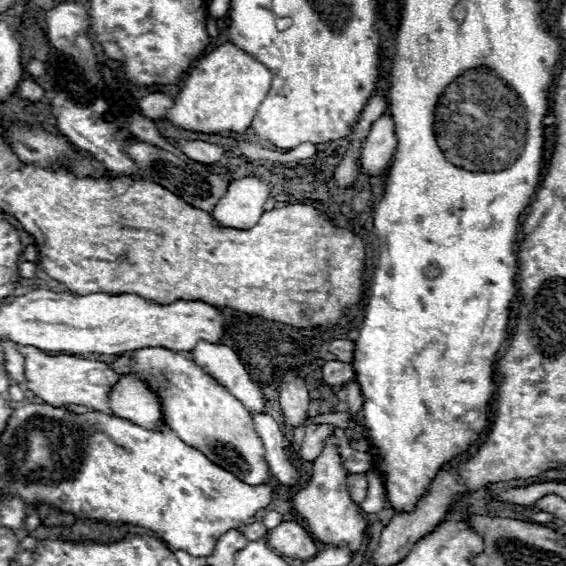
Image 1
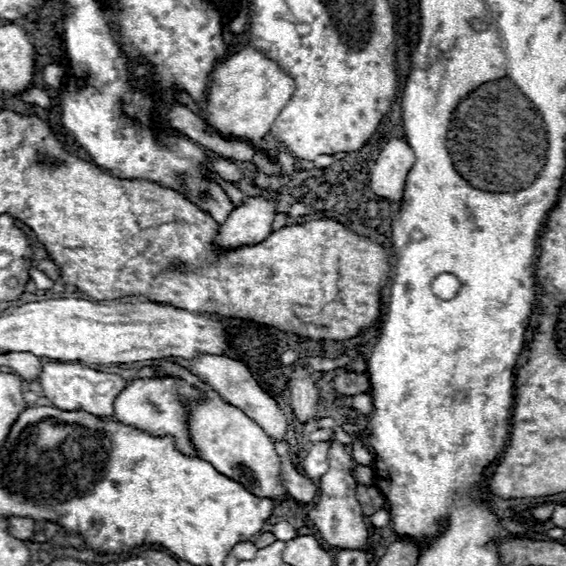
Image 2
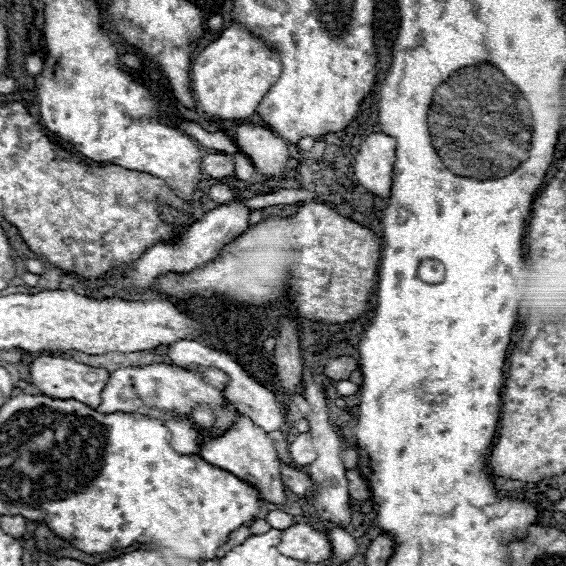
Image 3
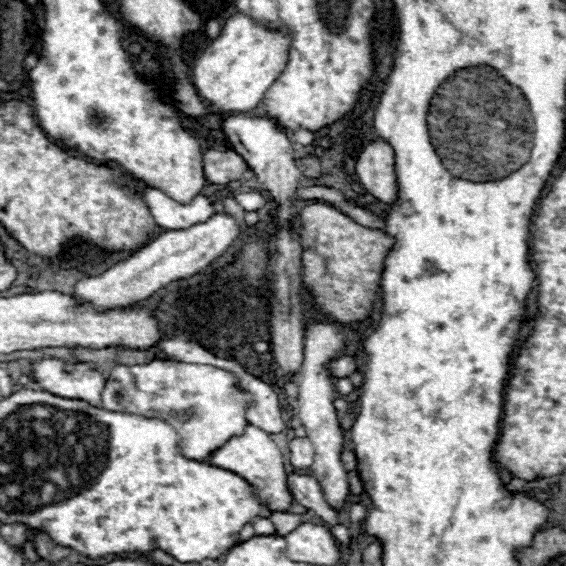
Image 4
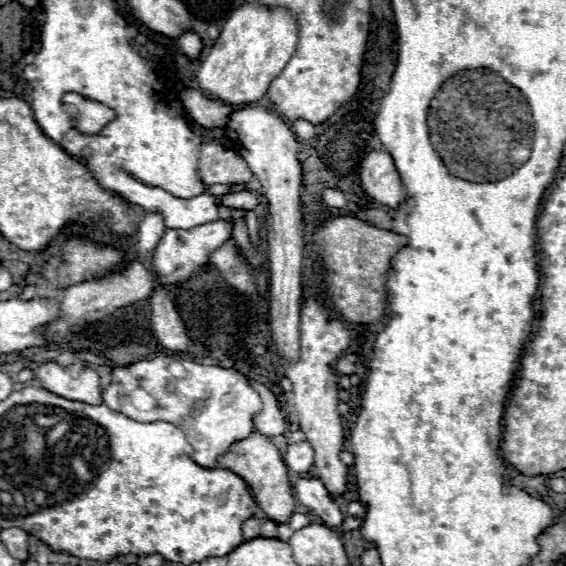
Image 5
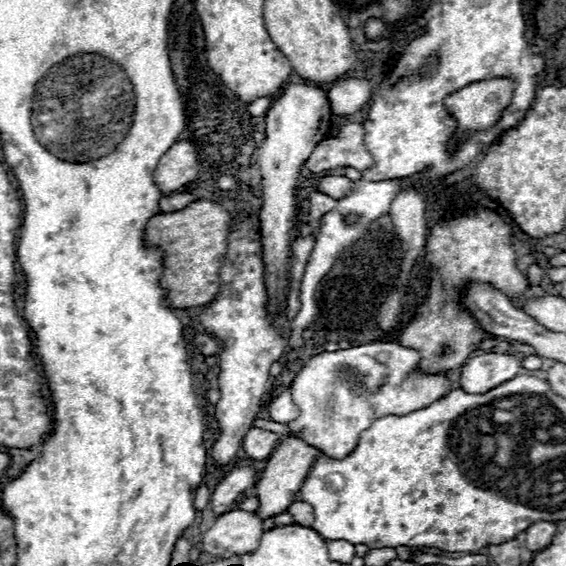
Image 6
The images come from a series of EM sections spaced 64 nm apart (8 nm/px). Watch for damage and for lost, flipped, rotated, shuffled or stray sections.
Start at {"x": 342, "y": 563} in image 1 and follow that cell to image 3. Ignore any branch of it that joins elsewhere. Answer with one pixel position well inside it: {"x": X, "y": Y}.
{"x": 345, "y": 547}

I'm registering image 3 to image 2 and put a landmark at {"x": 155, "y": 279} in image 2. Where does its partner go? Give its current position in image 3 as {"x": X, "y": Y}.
{"x": 141, "y": 269}

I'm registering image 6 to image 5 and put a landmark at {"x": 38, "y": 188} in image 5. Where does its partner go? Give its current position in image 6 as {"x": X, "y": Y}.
{"x": 524, "y": 177}

